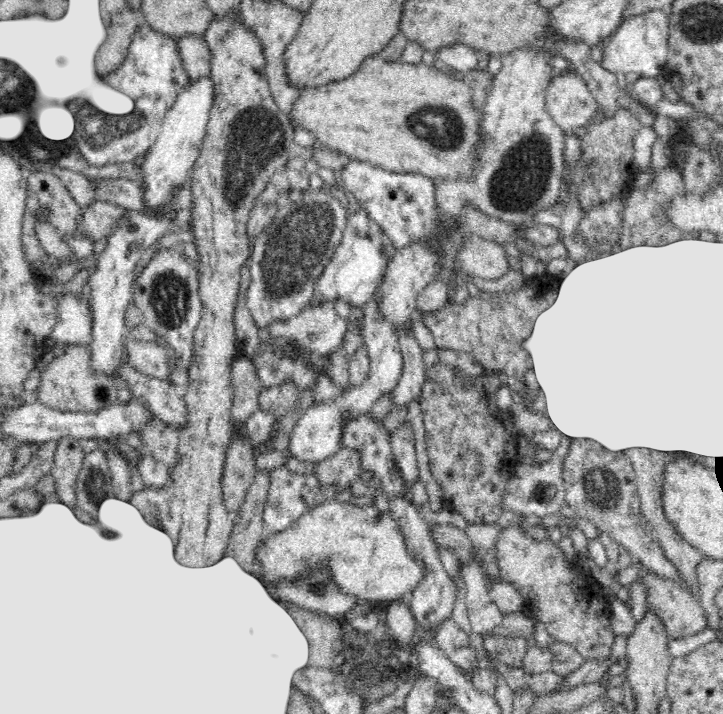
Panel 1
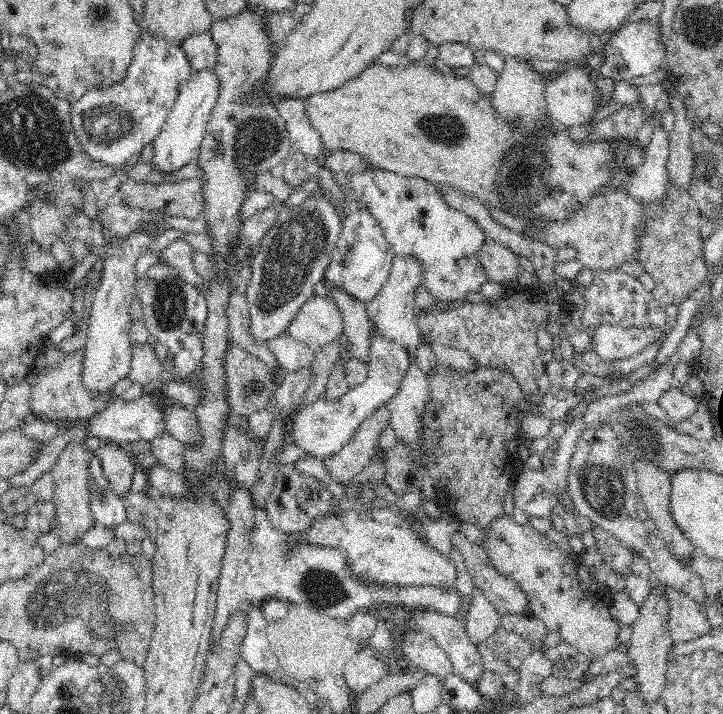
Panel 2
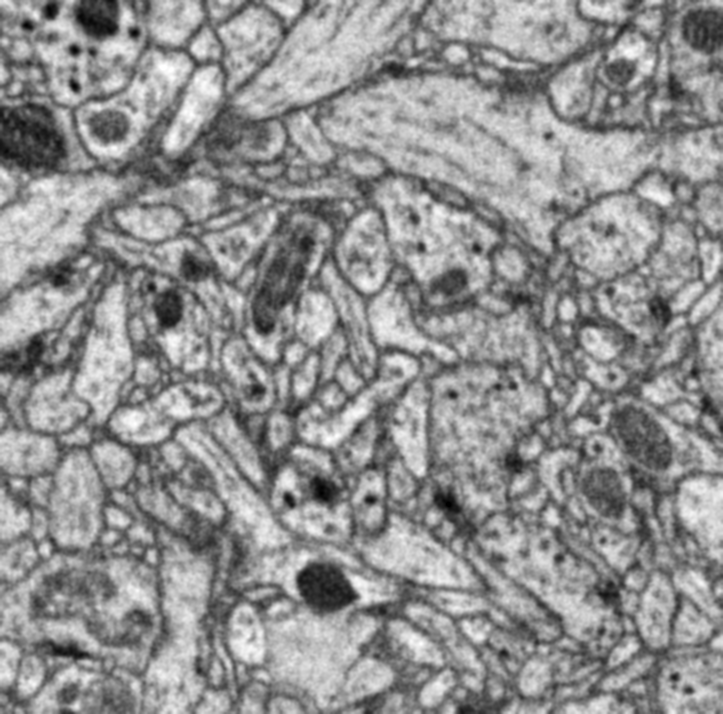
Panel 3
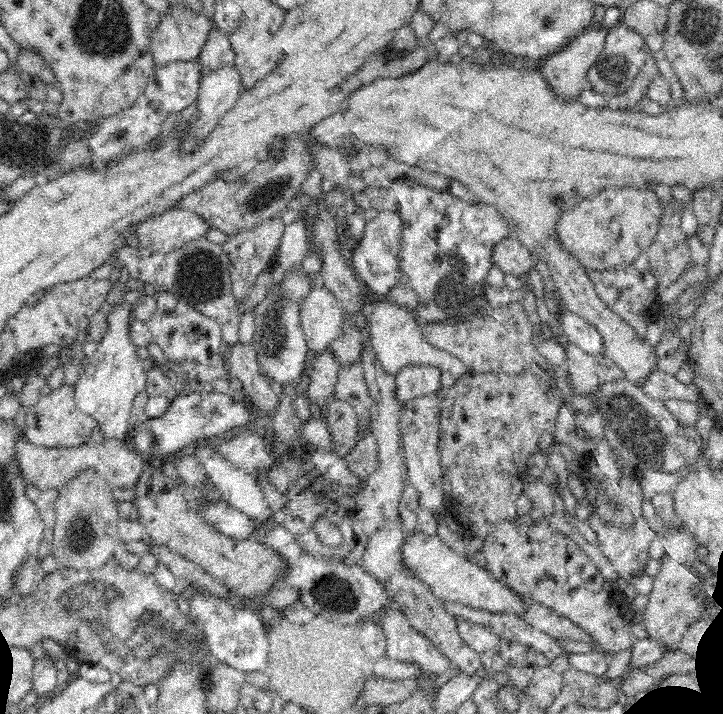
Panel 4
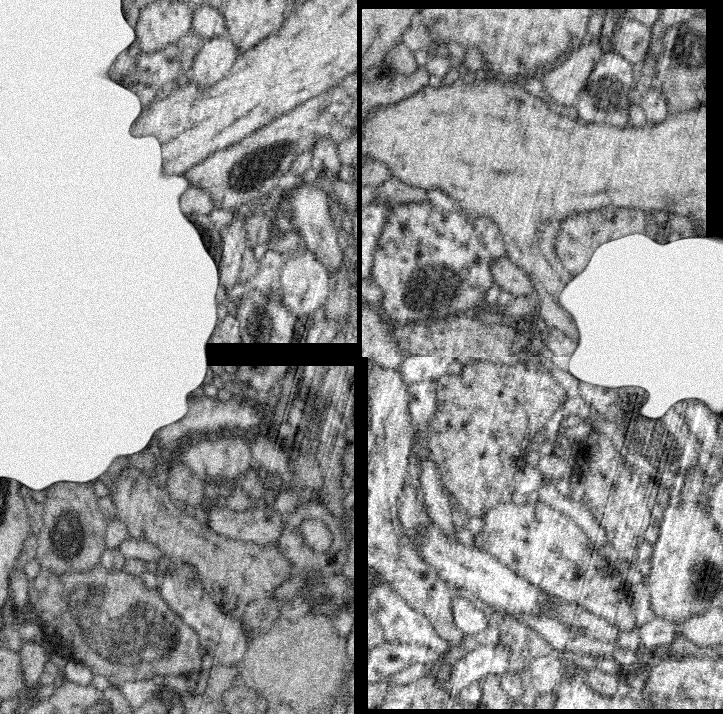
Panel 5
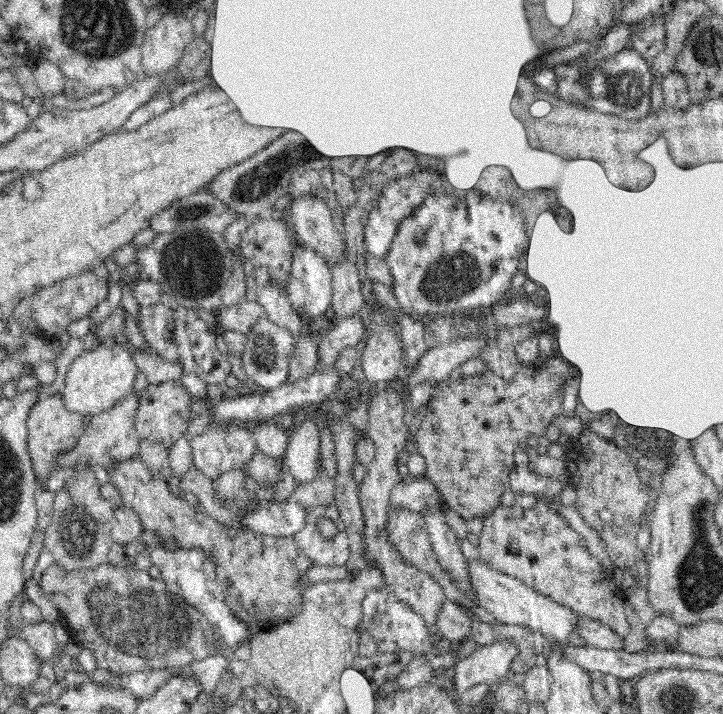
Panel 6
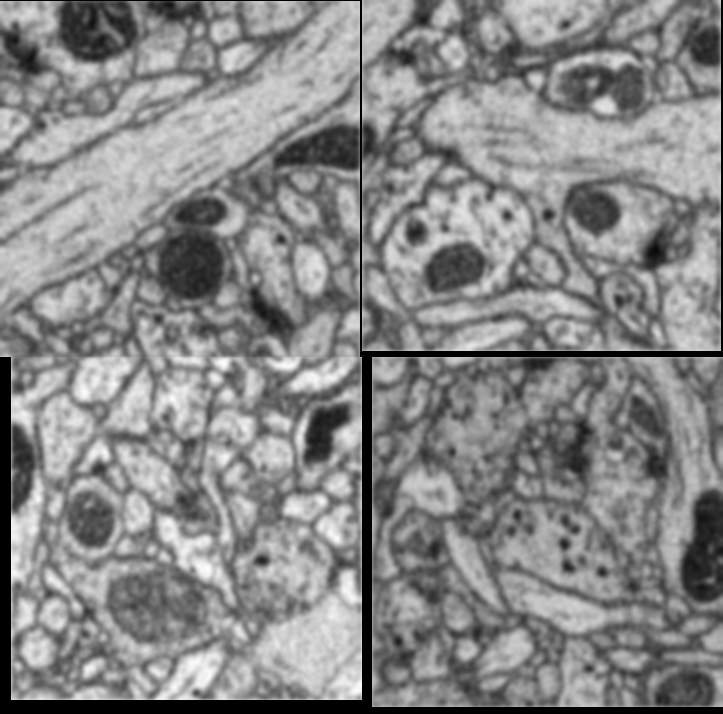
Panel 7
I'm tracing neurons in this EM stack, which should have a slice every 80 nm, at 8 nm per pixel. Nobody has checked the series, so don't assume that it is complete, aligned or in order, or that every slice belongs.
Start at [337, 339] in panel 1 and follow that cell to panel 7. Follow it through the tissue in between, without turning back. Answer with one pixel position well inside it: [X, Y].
[312, 272]

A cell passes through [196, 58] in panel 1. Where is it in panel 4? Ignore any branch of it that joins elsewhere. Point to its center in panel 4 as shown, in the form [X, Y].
[218, 53]

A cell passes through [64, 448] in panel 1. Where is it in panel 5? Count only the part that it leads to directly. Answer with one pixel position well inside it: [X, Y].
[73, 539]

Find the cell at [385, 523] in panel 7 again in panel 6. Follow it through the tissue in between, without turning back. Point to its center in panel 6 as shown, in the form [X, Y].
[414, 494]

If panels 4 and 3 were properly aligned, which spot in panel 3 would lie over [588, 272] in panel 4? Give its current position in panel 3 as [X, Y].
[596, 282]

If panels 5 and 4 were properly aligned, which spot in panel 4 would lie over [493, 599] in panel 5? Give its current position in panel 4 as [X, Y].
[495, 615]

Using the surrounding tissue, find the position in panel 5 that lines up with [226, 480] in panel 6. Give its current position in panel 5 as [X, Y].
[218, 489]

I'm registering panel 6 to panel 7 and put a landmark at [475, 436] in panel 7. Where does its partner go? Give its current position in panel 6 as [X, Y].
[465, 443]

